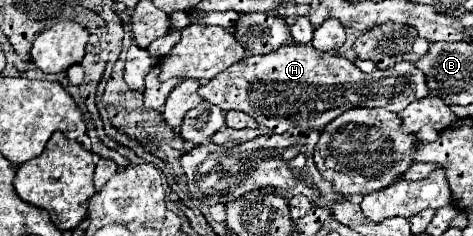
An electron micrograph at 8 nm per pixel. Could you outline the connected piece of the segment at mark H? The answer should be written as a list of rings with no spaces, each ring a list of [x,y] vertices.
[[[292,43],[268,55],[248,55],[240,59],[224,69],[224,73],[202,83],[198,95],[222,111],[236,109],[254,117],[272,133],[286,133],[290,127],[322,131],[324,125],[352,107],[384,107],[398,113],[408,103],[428,97],[430,89],[424,73],[414,63],[402,61],[392,69],[366,75],[342,55]]]

